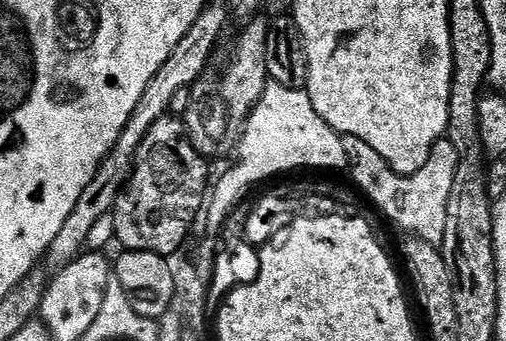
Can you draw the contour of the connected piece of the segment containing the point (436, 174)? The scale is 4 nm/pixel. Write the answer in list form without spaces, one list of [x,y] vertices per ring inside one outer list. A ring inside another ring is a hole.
[[[350,134],[344,135],[347,152],[348,177],[358,191],[361,190],[390,218],[400,222],[410,235],[421,238],[424,242],[441,244],[445,241],[447,228],[447,200],[451,200],[451,180],[455,180],[455,168],[459,168],[459,152],[455,144],[448,140],[437,142],[431,156],[423,168],[414,174],[396,174],[385,163],[383,156],[363,140]]]

